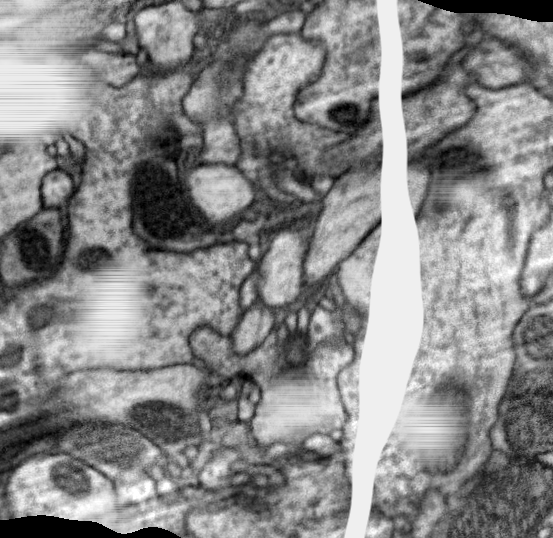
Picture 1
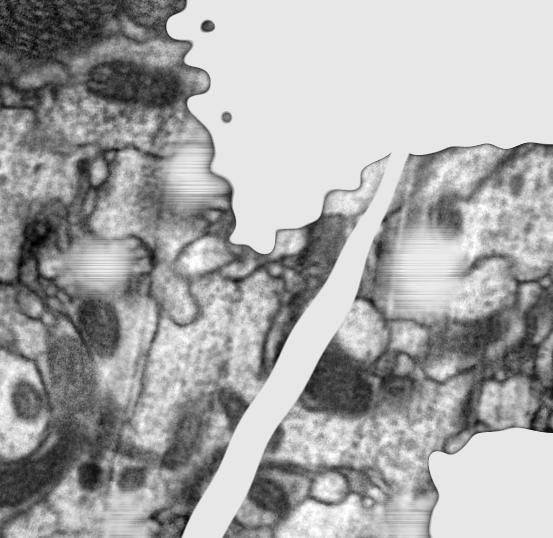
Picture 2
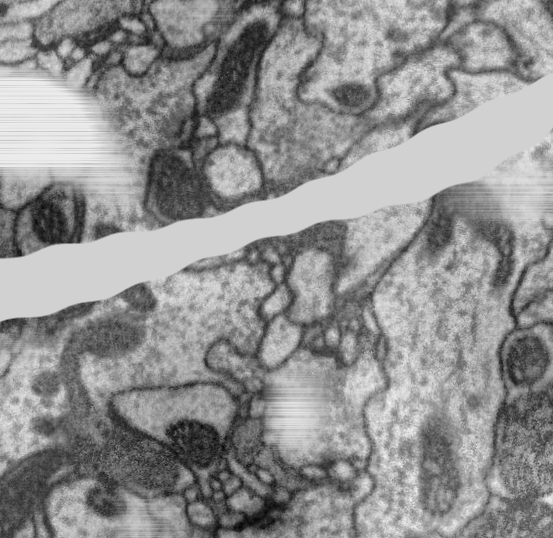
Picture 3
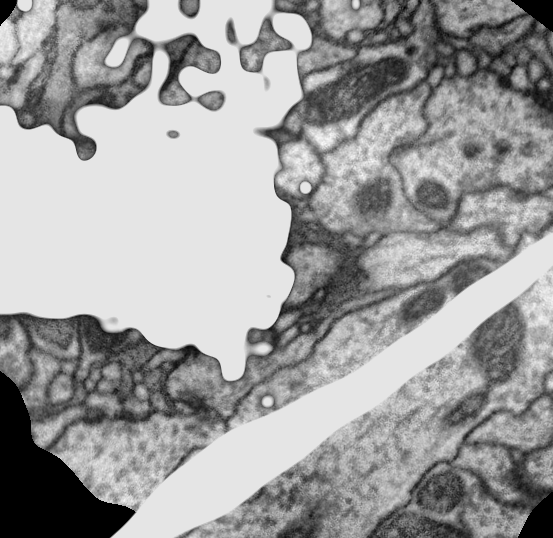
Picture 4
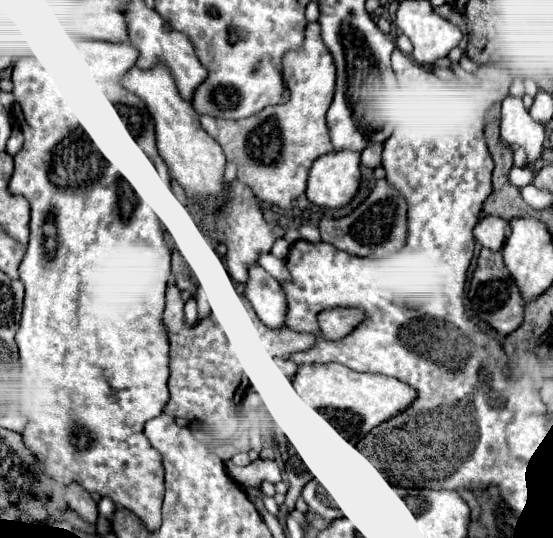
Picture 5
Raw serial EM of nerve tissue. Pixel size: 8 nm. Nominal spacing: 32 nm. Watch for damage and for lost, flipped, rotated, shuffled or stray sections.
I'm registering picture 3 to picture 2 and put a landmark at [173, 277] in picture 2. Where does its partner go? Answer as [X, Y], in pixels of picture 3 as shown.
[250, 373]

